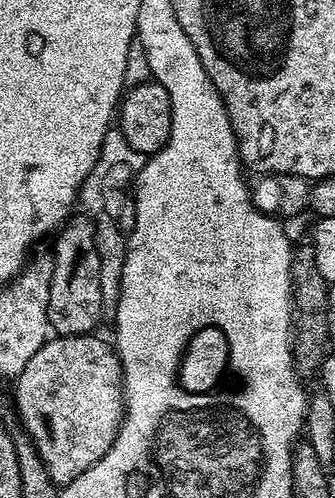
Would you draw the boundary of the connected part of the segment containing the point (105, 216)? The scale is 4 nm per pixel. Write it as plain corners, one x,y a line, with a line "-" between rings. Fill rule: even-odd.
118,127
108,129
99,153
99,161
85,179
78,198
81,207
83,205
86,209
84,211
95,223
96,234
100,232
100,225
112,225
112,229
133,230
136,204
131,189
146,161
147,156
134,150

